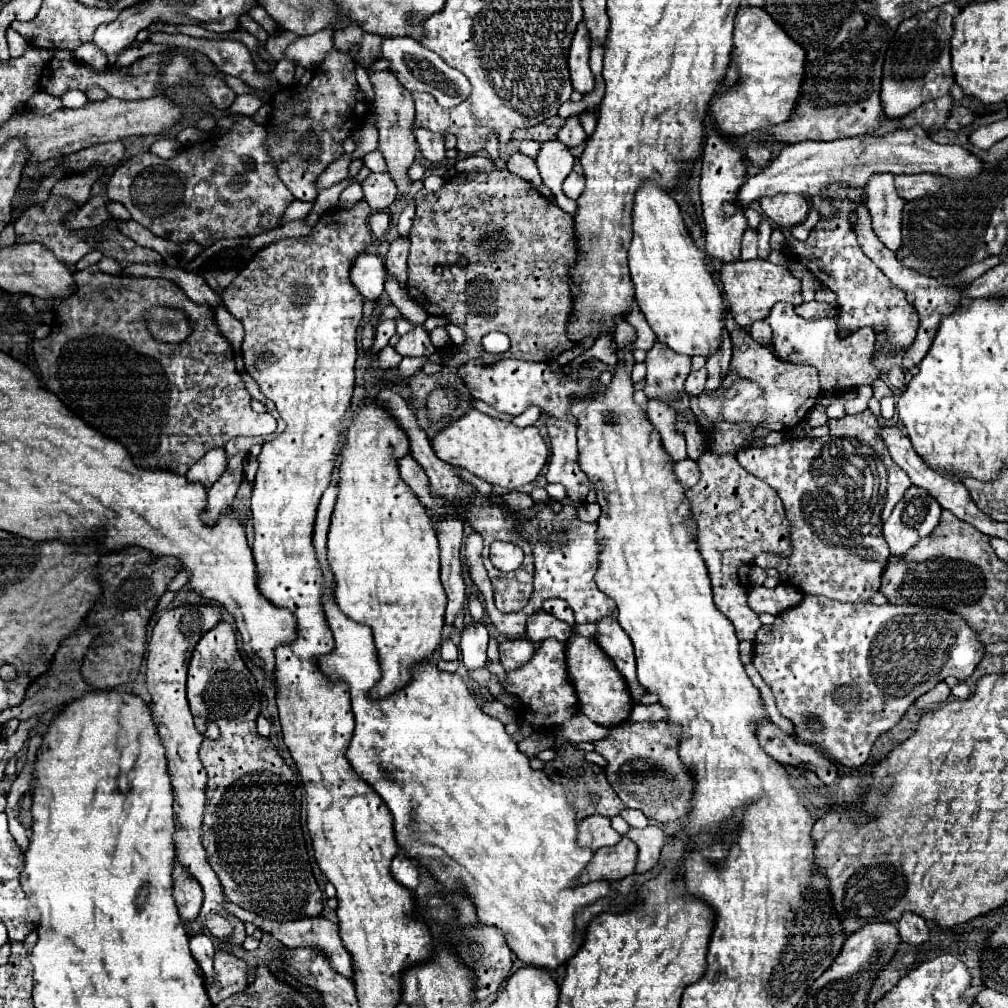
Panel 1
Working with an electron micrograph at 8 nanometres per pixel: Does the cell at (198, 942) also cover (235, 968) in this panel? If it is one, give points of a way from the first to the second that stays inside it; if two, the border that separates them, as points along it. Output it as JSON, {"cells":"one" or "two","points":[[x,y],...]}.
{"cells":"two","points":[[206,980],[212,980],[212,976],[214,976],[213,965],[214,954],[216,951]]}

